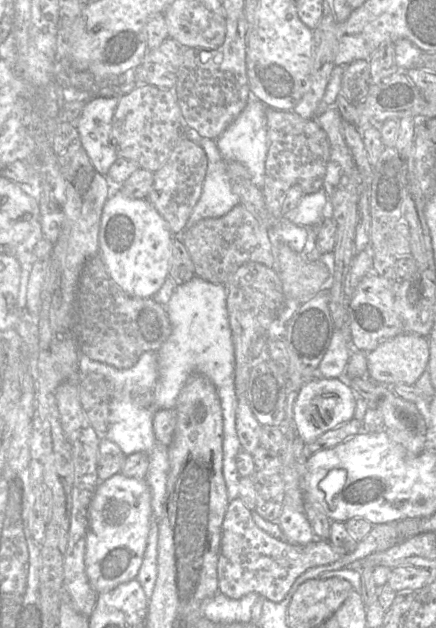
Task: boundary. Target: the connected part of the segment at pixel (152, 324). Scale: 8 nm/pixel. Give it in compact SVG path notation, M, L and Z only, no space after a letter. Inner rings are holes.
M100 253L85 263L78 282L73 325L80 353L117 369L128 369L144 352L157 351L171 330L165 306L153 298L124 293L111 279Z

